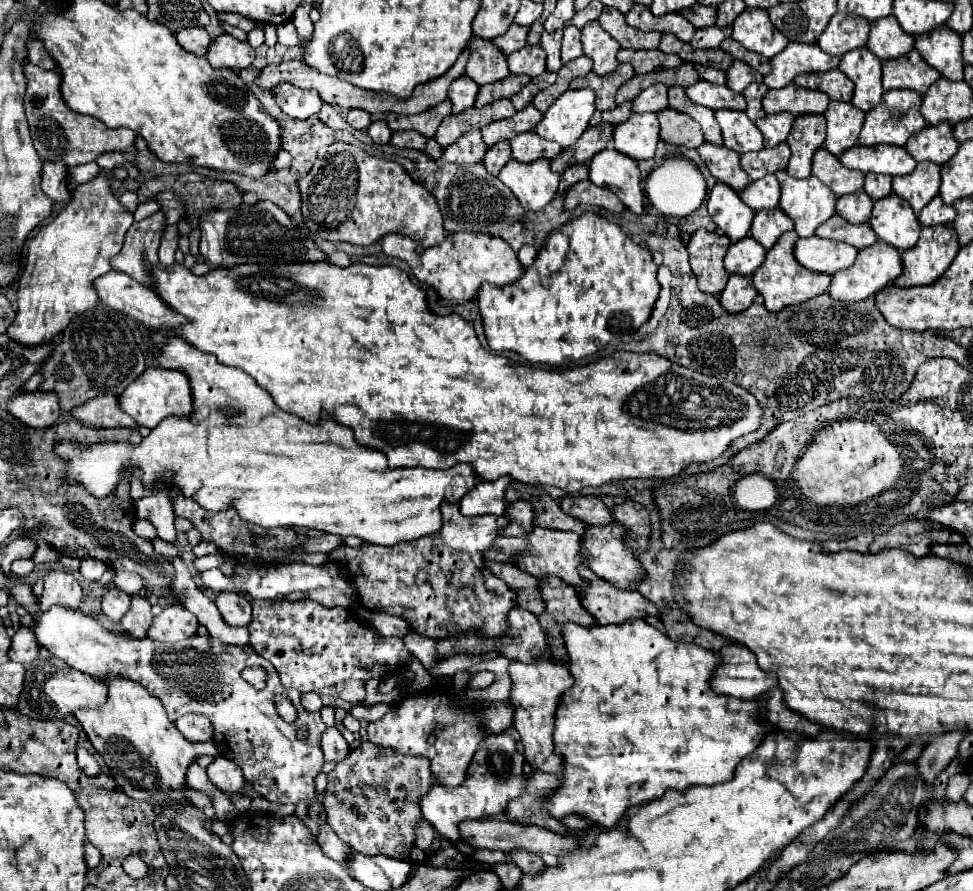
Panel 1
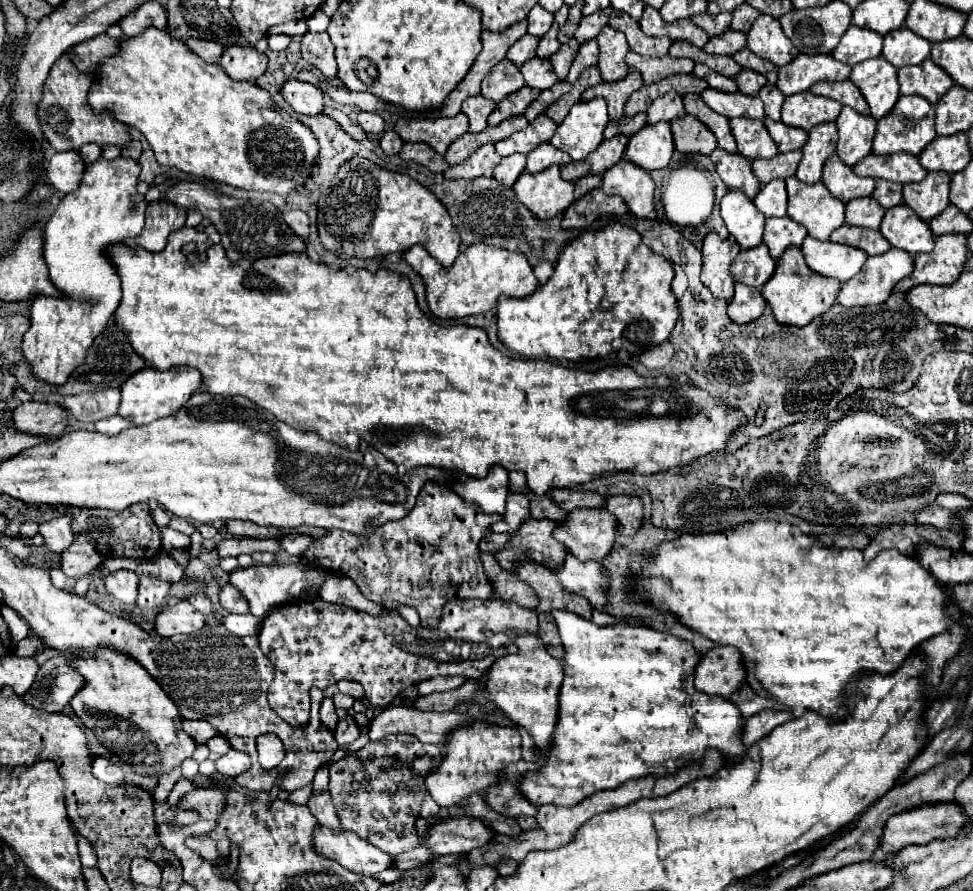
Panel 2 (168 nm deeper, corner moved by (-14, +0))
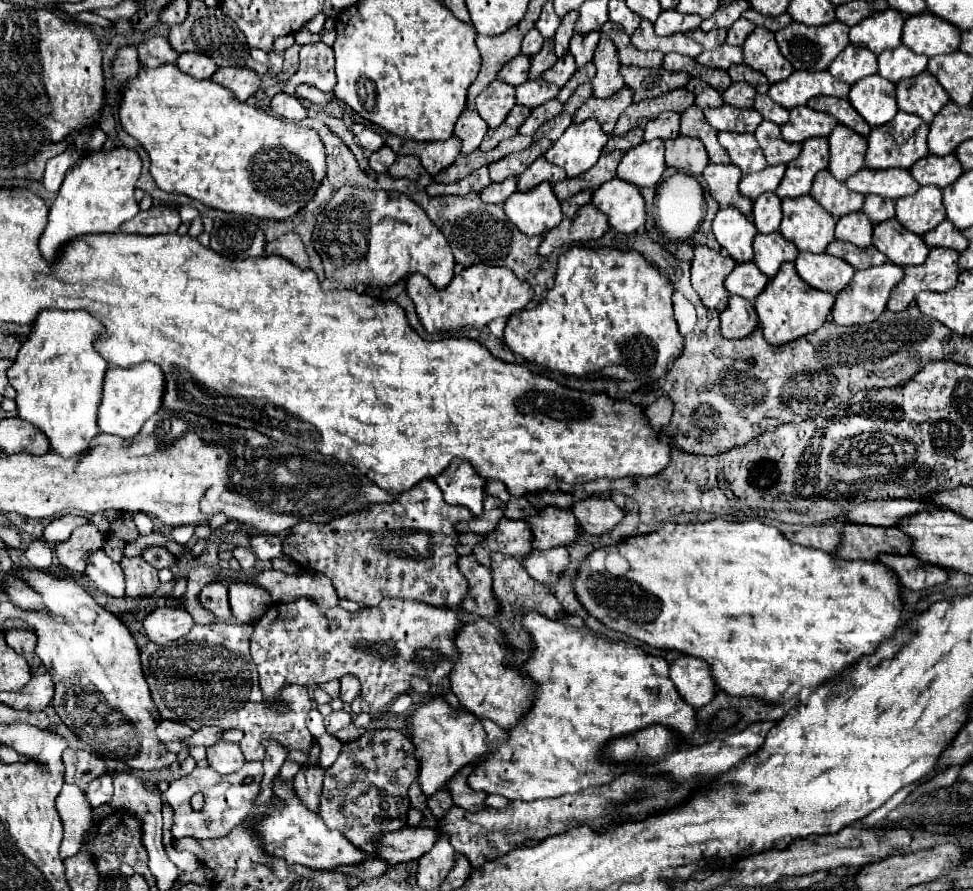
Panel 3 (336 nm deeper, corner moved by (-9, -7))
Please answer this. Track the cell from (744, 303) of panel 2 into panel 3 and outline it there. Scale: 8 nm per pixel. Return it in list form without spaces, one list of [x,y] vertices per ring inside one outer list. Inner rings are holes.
[[[730,295],[728,307],[720,313],[720,333],[726,339],[744,339],[758,327],[758,315],[750,301]]]

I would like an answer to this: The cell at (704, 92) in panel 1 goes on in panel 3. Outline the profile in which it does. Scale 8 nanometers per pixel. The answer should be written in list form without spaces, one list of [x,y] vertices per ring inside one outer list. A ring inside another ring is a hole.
[[[722,105],[704,111],[706,121],[716,131],[734,131],[734,133],[754,133],[762,123],[762,115],[756,109],[738,109],[732,105]]]

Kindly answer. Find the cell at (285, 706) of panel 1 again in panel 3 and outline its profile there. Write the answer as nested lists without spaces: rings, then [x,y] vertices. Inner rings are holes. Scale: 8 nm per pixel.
[[[300,597],[292,603],[274,603],[268,607],[268,611],[254,625],[250,651],[260,673],[260,687],[268,701],[276,701],[278,691],[288,683],[320,685],[330,679],[340,679],[342,675],[356,675],[362,683],[362,699],[366,705],[374,711],[382,711],[398,695],[406,693],[414,675],[424,677],[430,685],[438,685],[450,675],[458,657],[454,651],[454,631],[458,625],[460,621],[456,611],[446,607],[426,607],[426,603],[414,603],[400,597],[384,597],[376,607],[354,613],[338,605],[326,607]]]

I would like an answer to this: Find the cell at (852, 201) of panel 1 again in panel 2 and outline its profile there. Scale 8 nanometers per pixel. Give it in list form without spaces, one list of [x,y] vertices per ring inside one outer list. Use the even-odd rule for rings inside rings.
[[[869,196],[869,198],[855,198],[855,200],[847,202],[845,222],[851,224],[851,226],[877,230],[881,220],[883,220],[883,214],[885,214],[885,208],[879,206],[873,196]]]

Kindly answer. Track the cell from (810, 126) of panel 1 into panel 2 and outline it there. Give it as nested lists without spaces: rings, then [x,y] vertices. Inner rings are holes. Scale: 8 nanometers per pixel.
[[[835,122],[819,124],[809,130],[809,140],[803,146],[803,160],[795,172],[801,182],[815,184],[821,180],[821,170],[825,160],[835,154],[837,146],[837,126]]]

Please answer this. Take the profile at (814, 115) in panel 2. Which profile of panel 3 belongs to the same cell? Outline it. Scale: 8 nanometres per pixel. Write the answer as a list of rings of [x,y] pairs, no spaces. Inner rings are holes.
[[[796,107],[790,111],[788,123],[780,127],[780,135],[786,143],[802,143],[810,137],[828,137],[836,125],[838,121],[832,115],[822,115],[808,107]]]

